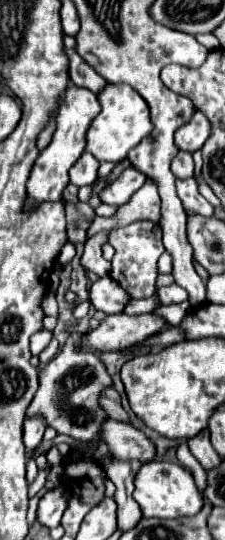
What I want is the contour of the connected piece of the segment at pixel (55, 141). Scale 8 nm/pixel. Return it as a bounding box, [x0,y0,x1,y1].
[28,85,100,205]

